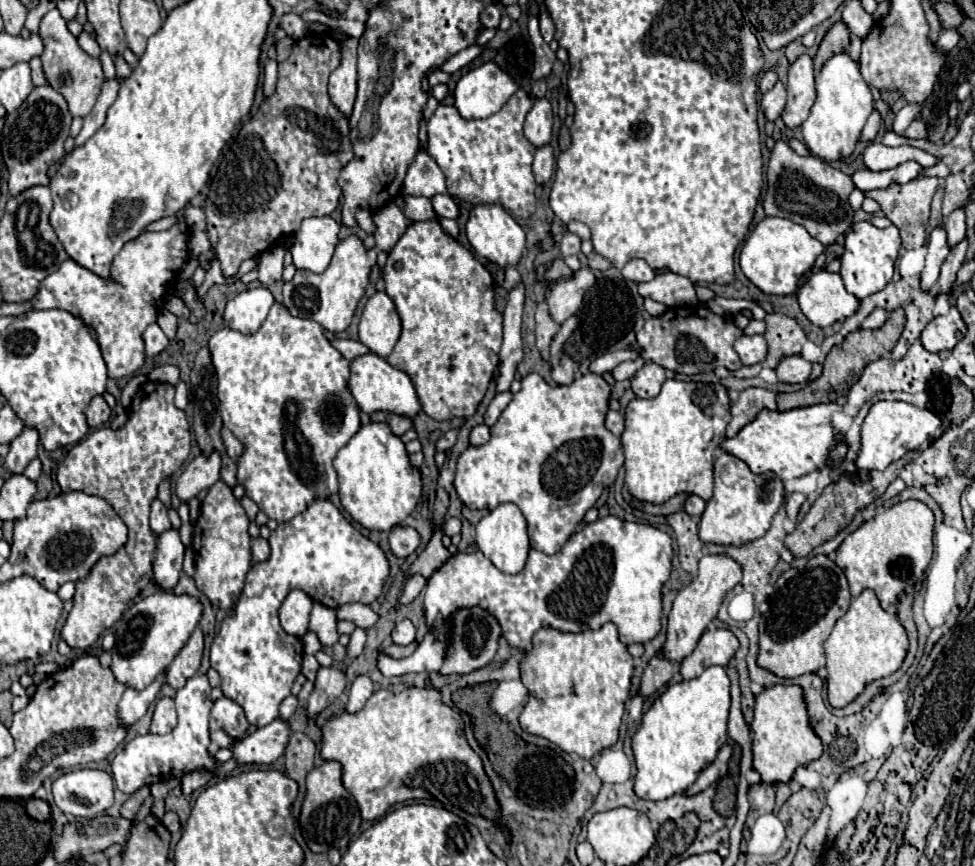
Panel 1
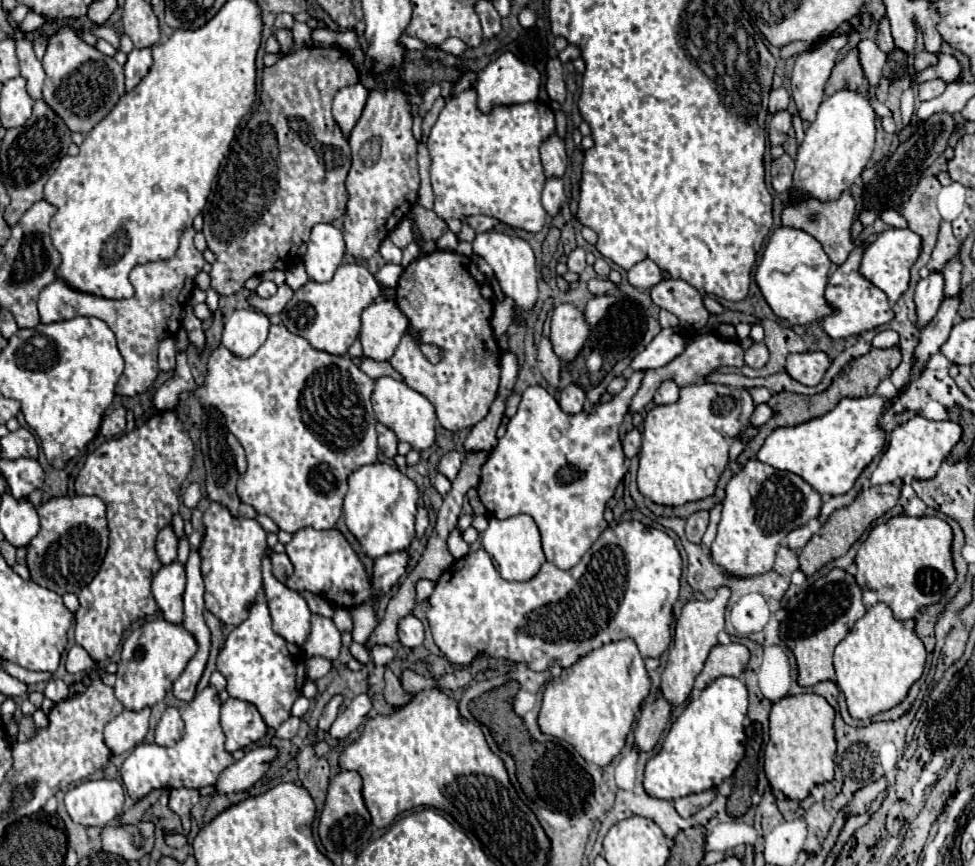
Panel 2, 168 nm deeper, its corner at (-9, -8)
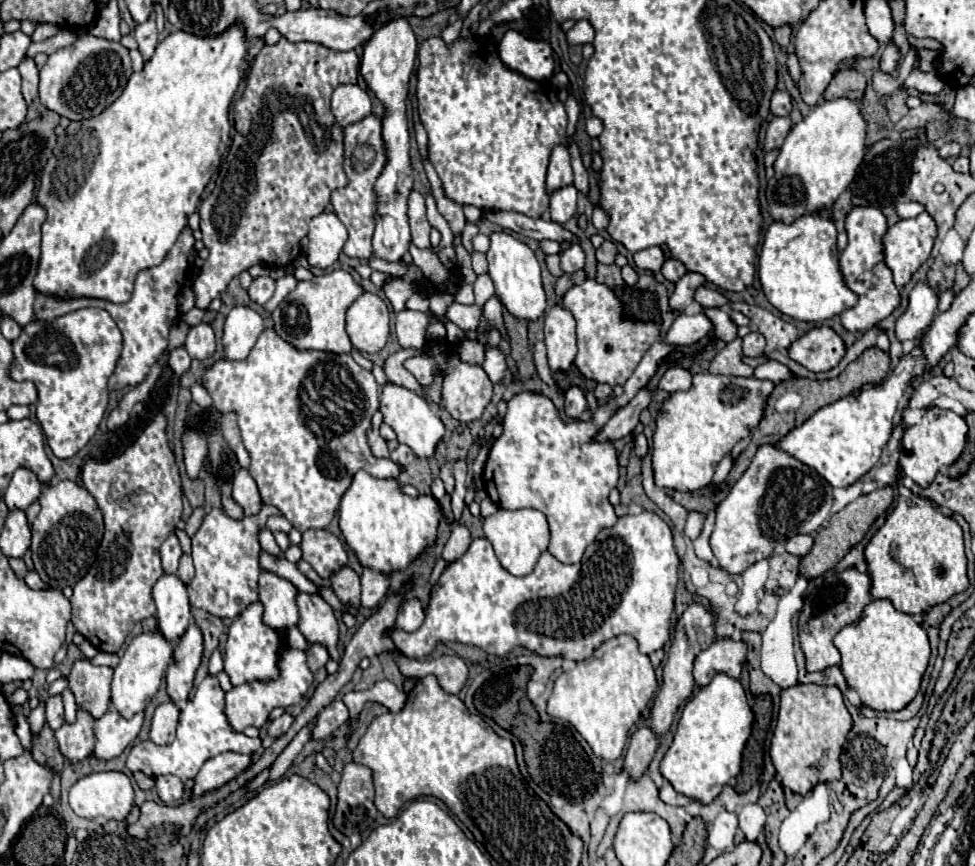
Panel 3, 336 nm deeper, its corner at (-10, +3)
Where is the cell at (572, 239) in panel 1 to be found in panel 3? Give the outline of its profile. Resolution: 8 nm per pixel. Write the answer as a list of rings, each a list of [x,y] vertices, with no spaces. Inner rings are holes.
[[[572,244],[568,250],[564,250],[564,254],[560,258],[560,268],[564,274],[572,274],[572,272],[584,268],[584,252],[582,252],[580,244]]]

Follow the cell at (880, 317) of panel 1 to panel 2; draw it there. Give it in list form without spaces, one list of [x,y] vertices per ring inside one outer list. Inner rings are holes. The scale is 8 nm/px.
[[[885,329],[885,331],[879,331],[873,339],[873,347],[879,347],[879,349],[887,349],[887,347],[893,347],[899,343],[899,335],[897,331],[893,329]]]

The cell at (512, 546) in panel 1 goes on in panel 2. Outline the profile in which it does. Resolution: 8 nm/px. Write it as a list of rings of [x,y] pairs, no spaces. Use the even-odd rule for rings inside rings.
[[[513,515],[503,521],[491,517],[489,527],[481,535],[481,543],[483,549],[489,553],[489,557],[497,561],[497,569],[501,577],[507,581],[529,581],[531,577],[537,575],[539,567],[545,563],[537,525],[529,515]]]

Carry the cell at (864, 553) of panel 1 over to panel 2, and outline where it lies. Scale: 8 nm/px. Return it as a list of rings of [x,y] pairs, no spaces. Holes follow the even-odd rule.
[[[891,517],[887,523],[881,523],[871,529],[867,539],[861,543],[855,565],[857,565],[857,585],[863,591],[863,605],[873,607],[875,603],[883,601],[891,607],[895,619],[911,619],[919,611],[919,607],[933,605],[937,603],[943,595],[945,589],[955,581],[955,569],[951,561],[951,527],[939,519],[939,517]]]

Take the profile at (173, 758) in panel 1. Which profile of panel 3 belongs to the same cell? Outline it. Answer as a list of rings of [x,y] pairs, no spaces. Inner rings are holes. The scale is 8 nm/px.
[[[206,676],[202,680],[202,684],[198,686],[196,694],[180,710],[180,724],[178,724],[176,740],[168,746],[156,746],[152,740],[136,742],[128,756],[128,768],[132,772],[140,770],[152,778],[162,776],[162,774],[172,774],[186,782],[198,774],[200,766],[208,758],[214,758],[222,752],[238,752],[238,754],[250,756],[256,750],[260,750],[260,746],[262,746],[260,738],[248,738],[246,734],[236,732],[230,726],[230,722],[224,714],[224,690],[220,688],[216,676]]]

